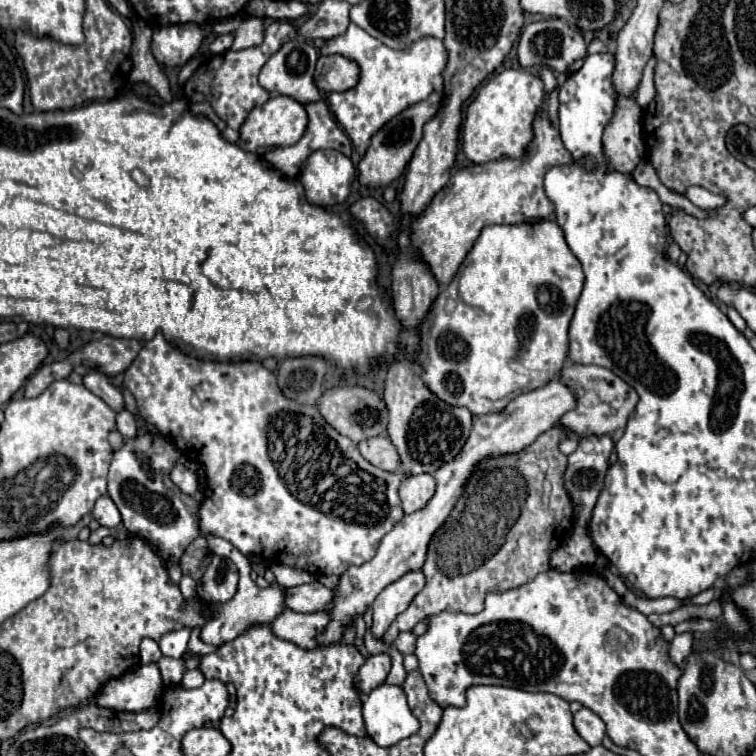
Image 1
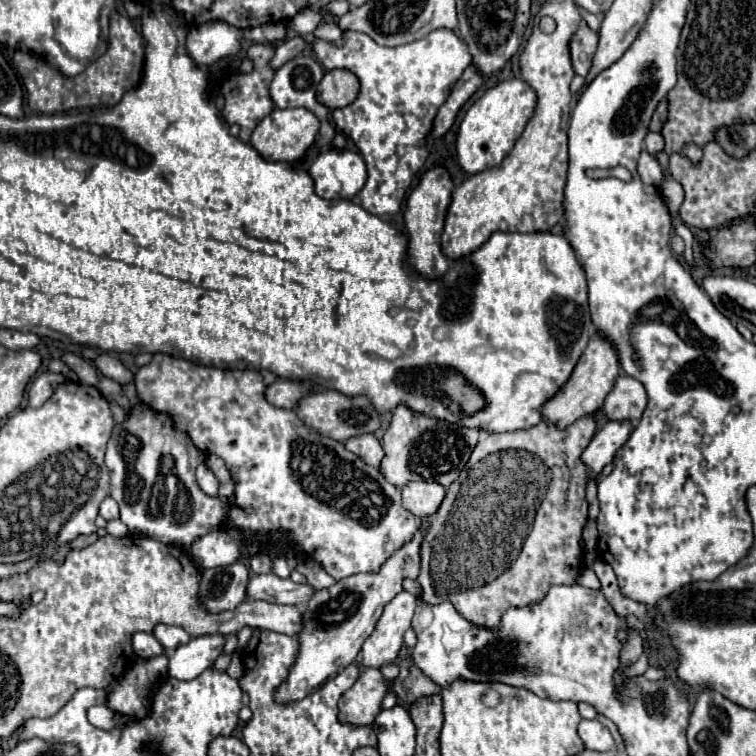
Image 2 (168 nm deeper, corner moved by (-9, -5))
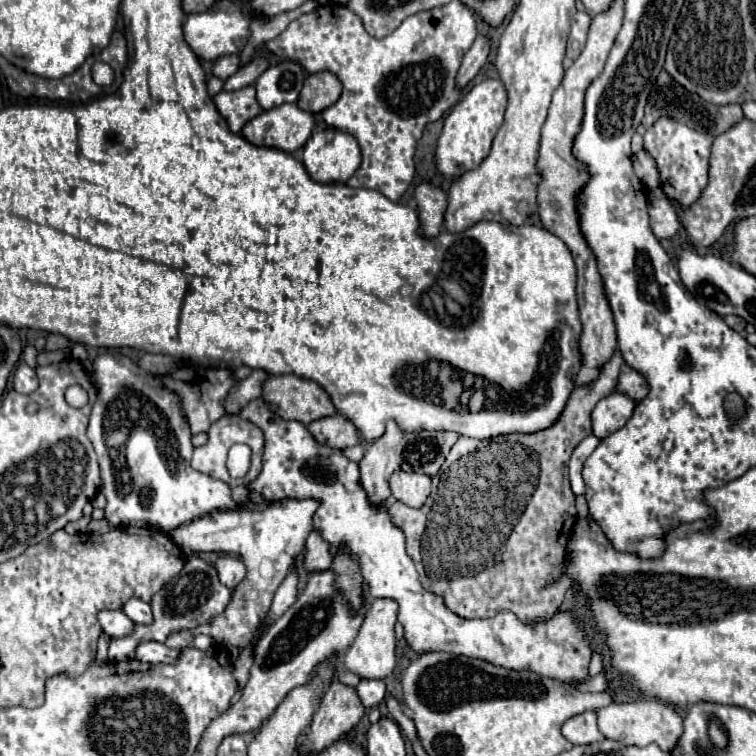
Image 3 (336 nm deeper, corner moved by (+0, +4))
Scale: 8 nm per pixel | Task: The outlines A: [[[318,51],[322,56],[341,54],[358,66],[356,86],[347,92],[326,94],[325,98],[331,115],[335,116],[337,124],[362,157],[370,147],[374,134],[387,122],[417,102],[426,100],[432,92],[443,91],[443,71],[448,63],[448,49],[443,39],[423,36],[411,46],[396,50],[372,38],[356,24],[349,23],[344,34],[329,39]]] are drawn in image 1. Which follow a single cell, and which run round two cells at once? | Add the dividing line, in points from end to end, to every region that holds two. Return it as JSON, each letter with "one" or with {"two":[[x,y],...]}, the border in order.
{"A":"one"}

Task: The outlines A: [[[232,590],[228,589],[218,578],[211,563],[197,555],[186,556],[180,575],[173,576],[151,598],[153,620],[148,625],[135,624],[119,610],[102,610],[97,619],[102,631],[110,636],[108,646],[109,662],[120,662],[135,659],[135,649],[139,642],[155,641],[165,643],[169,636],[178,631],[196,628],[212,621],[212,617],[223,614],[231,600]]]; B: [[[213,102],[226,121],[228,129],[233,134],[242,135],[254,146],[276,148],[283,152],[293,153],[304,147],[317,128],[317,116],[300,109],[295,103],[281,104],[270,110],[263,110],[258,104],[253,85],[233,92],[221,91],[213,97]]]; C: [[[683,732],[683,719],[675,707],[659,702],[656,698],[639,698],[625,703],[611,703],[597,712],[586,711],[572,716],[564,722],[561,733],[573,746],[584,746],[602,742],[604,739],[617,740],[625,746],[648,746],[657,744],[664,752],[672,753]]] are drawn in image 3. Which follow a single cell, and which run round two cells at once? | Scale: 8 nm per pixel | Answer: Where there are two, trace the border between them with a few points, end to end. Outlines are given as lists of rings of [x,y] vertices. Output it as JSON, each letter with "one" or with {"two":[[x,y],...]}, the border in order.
{"A":{"two":[[134,623],[130,633],[121,637],[110,637]]},"B":{"two":[[263,110],[252,117],[241,128],[240,133]]},"C":{"two":[[597,712],[597,728],[605,738]]}}

